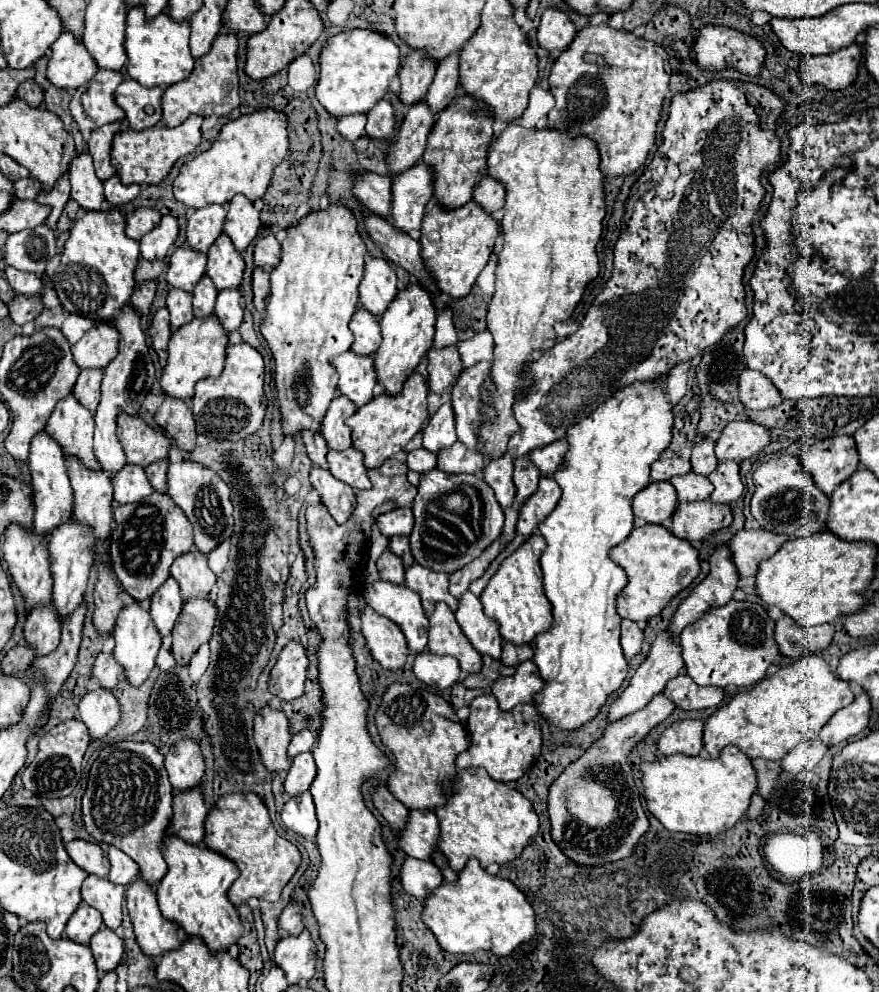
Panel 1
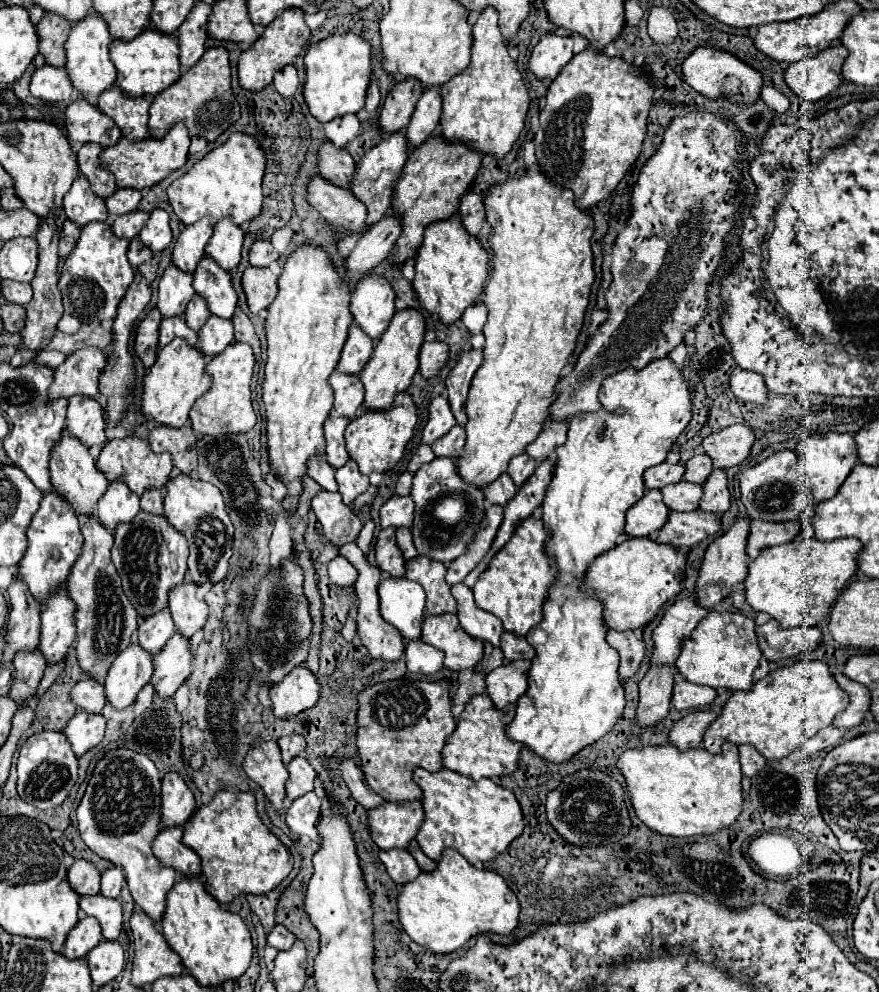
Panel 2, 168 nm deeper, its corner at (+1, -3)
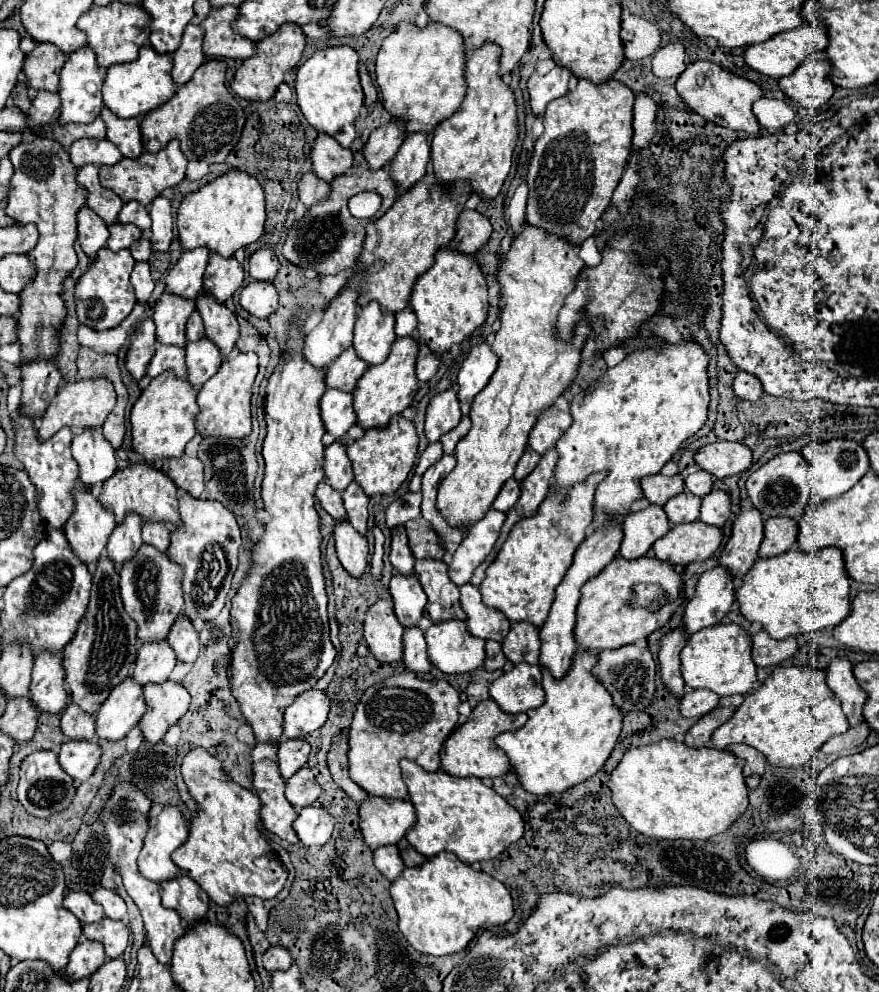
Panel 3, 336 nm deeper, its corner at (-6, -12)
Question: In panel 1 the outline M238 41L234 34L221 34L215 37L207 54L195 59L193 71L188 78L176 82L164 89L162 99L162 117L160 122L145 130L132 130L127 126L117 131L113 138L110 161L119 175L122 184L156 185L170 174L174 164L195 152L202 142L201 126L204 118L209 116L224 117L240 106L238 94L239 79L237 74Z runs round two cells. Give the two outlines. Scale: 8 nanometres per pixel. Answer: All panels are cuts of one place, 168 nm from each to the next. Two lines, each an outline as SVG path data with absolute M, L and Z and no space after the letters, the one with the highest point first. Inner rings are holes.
M221 34L215 37L207 54L195 59L193 71L188 78L164 89L162 117L160 122L168 128L180 126L192 115L224 117L240 106L237 74L238 41L234 34Z
M192 115L180 126L168 128L158 122L152 128L132 130L127 126L117 131L113 138L110 161L122 184L156 185L170 174L174 164L195 152L202 142L201 126L204 119Z

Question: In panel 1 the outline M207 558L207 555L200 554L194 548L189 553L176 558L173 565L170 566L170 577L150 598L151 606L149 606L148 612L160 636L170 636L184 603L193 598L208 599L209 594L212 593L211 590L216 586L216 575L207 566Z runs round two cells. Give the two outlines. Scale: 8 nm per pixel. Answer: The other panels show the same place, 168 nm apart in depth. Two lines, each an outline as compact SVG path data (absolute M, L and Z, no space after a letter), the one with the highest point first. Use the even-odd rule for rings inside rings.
M192 549L173 561L170 566L170 577L176 580L182 602L193 598L208 599L211 590L216 586L216 575L207 566L207 555Z
M169 577L150 599L148 612L153 619L153 625L157 627L160 636L170 636L184 606L176 580Z

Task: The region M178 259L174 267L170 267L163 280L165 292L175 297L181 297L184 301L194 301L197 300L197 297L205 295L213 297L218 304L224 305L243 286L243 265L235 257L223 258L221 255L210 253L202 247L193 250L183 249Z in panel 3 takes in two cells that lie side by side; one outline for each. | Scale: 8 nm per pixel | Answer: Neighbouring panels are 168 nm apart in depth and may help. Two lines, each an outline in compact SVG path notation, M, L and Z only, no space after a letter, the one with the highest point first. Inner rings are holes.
M203 247L183 249L177 263L163 277L165 292L181 297L184 301L197 300L201 296L200 287L203 287L203 276L209 257L210 252Z
M210 253L200 293L224 305L243 286L243 276L243 265L235 257L223 258L219 254Z

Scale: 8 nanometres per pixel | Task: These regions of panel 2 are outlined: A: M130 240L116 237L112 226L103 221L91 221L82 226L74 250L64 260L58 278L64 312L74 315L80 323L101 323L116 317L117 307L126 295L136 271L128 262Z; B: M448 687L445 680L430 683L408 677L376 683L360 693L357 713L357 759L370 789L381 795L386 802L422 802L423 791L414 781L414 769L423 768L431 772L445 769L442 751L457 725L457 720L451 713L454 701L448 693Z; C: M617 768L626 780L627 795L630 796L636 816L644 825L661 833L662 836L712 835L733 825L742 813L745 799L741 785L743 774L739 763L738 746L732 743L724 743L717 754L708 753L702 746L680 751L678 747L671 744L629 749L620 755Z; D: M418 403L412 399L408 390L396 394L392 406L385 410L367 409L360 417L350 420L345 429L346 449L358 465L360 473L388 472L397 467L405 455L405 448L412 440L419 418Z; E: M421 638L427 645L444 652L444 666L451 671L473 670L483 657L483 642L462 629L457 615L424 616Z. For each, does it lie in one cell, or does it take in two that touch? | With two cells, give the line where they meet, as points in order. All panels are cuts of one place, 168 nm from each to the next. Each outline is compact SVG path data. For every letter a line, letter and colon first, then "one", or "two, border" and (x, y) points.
A: one
B: one
C: one
D: one
E: one

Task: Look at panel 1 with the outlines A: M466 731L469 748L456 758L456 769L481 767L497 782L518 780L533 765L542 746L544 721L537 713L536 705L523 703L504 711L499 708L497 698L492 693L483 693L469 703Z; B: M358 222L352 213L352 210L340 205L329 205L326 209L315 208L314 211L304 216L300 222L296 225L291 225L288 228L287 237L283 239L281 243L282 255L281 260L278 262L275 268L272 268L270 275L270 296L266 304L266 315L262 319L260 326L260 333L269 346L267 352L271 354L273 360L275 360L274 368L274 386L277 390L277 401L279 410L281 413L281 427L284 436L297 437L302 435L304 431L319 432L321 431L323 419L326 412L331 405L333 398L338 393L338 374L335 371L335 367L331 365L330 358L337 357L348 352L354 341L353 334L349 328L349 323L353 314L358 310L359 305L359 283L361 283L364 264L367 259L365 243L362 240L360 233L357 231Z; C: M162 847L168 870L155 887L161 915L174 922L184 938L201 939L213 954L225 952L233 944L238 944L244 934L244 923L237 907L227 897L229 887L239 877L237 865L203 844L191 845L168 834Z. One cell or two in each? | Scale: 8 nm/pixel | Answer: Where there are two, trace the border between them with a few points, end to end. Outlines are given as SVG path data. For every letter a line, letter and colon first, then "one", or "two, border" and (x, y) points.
A: one
B: one
C: one

